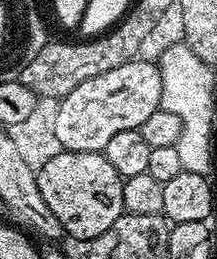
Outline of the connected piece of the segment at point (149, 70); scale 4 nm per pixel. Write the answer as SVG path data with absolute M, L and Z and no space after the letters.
M136 57L109 73L97 73L89 81L81 81L73 93L60 99L56 113L56 133L64 151L103 152L109 145L109 137L125 129L137 131L154 111L160 110L162 79L154 62Z

